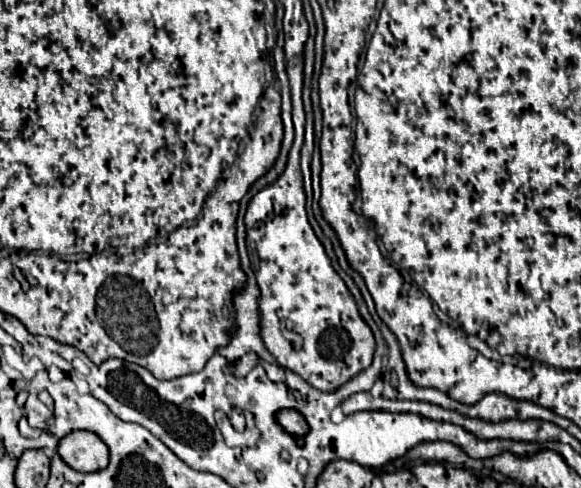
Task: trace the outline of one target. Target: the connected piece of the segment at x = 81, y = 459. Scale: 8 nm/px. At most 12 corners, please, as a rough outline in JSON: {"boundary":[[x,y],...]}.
{"boundary":[[75,430],[59,442],[59,456],[77,472],[109,464],[107,444]]}

